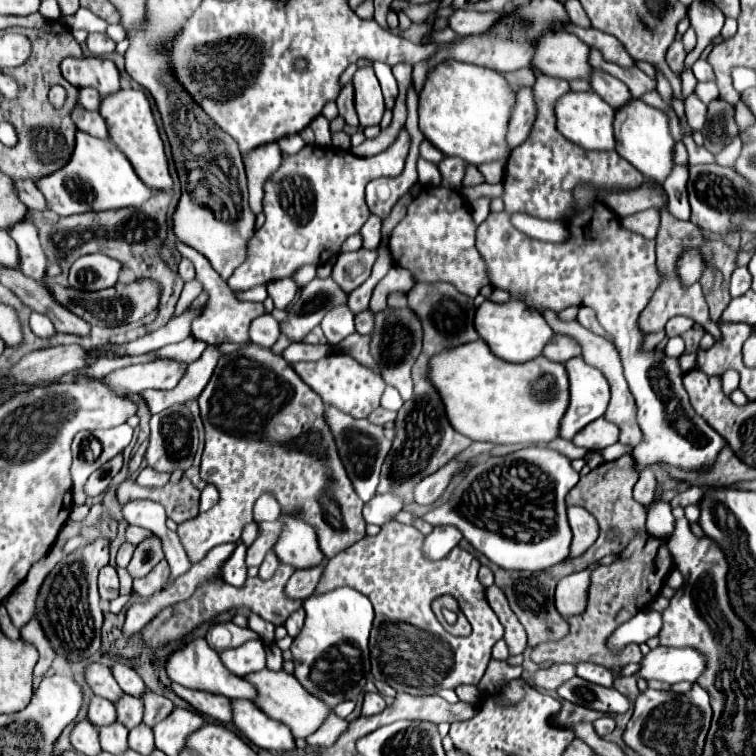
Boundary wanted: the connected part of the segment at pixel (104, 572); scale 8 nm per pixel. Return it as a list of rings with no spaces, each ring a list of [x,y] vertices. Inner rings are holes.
[[[107,565],[99,571],[99,593],[101,593],[101,599],[105,601],[119,597],[119,579],[117,579],[115,567]]]

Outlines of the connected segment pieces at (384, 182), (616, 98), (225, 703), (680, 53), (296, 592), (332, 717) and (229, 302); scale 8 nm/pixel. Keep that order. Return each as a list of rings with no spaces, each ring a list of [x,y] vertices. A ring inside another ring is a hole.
[[[407,159],[405,171],[399,177],[381,177],[367,185],[367,207],[379,219],[385,219],[393,205],[417,183],[415,161]]]
[[[593,67],[593,79],[589,83],[591,83],[591,89],[601,99],[605,99],[605,103],[609,103],[613,109],[619,109],[627,101],[631,101],[631,93],[629,93],[627,85],[601,69]]]
[[[173,683],[173,693],[181,699],[185,699],[197,713],[213,717],[221,723],[229,723],[231,721],[231,701],[223,695],[213,695],[209,691],[193,691],[193,689],[185,689],[177,683]]]
[[[673,41],[673,45],[667,49],[667,55],[665,55],[665,61],[669,63],[669,69],[681,77],[681,71],[683,71],[683,59],[685,59],[685,49],[683,49],[683,43],[681,41]]]
[[[323,561],[321,565],[317,567],[311,567],[311,569],[305,569],[305,571],[295,571],[295,575],[289,579],[289,583],[285,585],[285,595],[291,597],[291,599],[299,599],[299,601],[305,601],[309,595],[313,595],[317,583],[319,583],[319,577],[323,573],[323,567],[325,567],[327,561]]]
[[[333,711],[329,713],[329,719],[325,719],[325,723],[313,733],[313,735],[309,735],[305,741],[309,743],[309,745],[315,745],[315,747],[329,747],[329,745],[333,745],[335,741],[337,741],[337,737],[341,735],[341,729],[343,727],[347,727],[349,723],[345,721],[345,719],[341,719],[341,717],[337,717]]]
[[[177,241],[175,243],[181,257],[189,259],[195,265],[197,281],[203,283],[203,289],[209,293],[209,299],[205,303],[203,313],[193,321],[193,337],[199,341],[205,341],[209,345],[221,345],[221,343],[247,343],[249,341],[249,325],[253,319],[265,315],[263,303],[249,303],[249,301],[237,301],[233,291],[229,289],[227,281],[223,281],[217,271],[211,267],[209,259],[205,259],[199,251],[191,249],[189,245]]]

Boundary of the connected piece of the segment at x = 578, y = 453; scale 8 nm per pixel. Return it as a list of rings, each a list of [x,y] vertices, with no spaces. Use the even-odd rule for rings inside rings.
[[[561,437],[550,442],[548,447],[559,451],[570,460],[584,458],[588,452],[586,449],[575,446],[571,440],[566,440]]]

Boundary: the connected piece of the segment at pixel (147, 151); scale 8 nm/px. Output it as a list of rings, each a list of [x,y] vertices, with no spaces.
[[[121,89],[113,95],[107,95],[101,99],[99,113],[107,123],[109,139],[121,149],[121,153],[127,155],[127,159],[131,161],[139,179],[151,189],[169,191],[173,187],[173,179],[169,175],[167,157],[163,153],[163,141],[159,137],[159,131],[157,131],[153,113],[151,113],[151,105],[149,105],[145,93],[135,91],[135,89]]]

